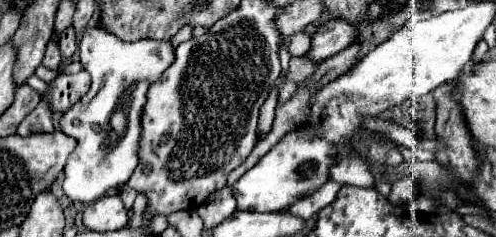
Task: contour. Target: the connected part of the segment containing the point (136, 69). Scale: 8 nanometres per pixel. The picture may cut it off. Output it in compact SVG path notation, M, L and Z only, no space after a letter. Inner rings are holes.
M99 24L85 30L79 40L79 58L95 82L89 92L59 120L61 132L77 140L77 148L67 158L63 180L63 190L71 200L85 204L95 202L109 188L119 188L131 178L133 170L137 168L137 138L141 134L141 110L147 100L147 90L151 82L155 82L173 62L173 56L175 50L171 48L171 42L123 42L107 30L101 30ZM87 96L91 96L89 104ZM117 108L125 110L127 130L119 142L111 144L109 118ZM93 126L99 126L101 130L93 130Z

